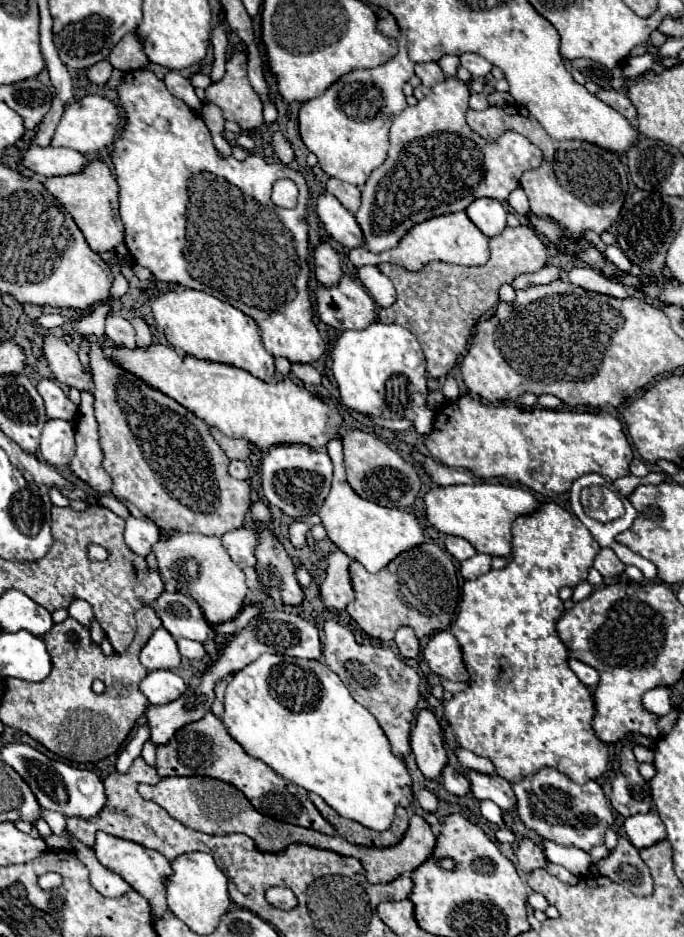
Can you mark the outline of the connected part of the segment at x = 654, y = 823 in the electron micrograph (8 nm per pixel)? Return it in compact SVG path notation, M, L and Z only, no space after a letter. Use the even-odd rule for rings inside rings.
M656 812L648 814L634 814L624 820L624 832L628 840L640 850L648 848L666 838L666 828Z

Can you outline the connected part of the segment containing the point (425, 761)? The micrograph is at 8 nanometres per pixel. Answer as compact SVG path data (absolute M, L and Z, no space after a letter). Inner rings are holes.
M418 712L416 724L412 726L410 734L410 746L422 774L430 780L440 778L440 772L446 766L446 750L442 744L442 730L434 712Z

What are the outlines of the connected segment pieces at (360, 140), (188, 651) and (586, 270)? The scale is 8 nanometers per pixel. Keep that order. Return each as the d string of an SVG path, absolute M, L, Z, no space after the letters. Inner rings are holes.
M392 16L382 18L378 30L398 42L398 54L376 68L354 70L342 76L322 96L306 100L298 114L302 142L318 156L322 170L358 188L364 186L372 170L384 164L392 120L408 106L402 86L414 76L414 64L406 54L406 36L400 32L396 20Z
M178 638L176 642L178 642L180 654L182 654L184 658L190 658L190 660L200 660L200 658L204 658L204 656L206 656L202 642L188 640L188 638Z
M578 264L572 270L568 270L566 274L574 286L582 286L584 290L592 290L592 292L600 292L600 294L616 296L616 298L628 296L626 288L616 278L608 278L608 276L600 274L600 270L592 270L592 266Z

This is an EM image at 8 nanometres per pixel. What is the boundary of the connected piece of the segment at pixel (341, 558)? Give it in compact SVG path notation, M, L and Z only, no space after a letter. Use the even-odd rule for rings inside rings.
M334 550L328 556L326 578L320 586L320 596L324 606L332 612L342 612L354 600L348 566L350 566L350 558L342 550Z

